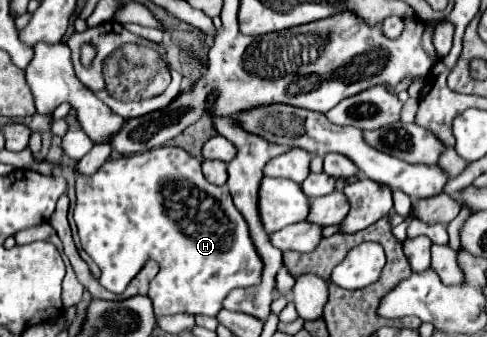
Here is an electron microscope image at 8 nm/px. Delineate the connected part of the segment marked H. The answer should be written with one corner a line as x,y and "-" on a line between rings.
159,146
155,150
147,150
143,154
133,154
133,156
121,156
115,160
107,160
93,176
79,176
77,174
77,206
75,206
75,224
79,230
79,238
81,238
81,246
83,250
93,258
93,262
101,268
101,278
99,284
103,288
107,288
109,292
121,294
127,284
135,278
135,274
143,268
143,264
147,260
155,260
159,264
159,272
157,276
151,280
149,286
149,298
153,300
153,310
157,316
165,316
165,314
203,314
203,316
217,316
217,312
221,310
221,304
225,300
225,296
233,290
233,288
245,288
245,286
255,286
261,282
261,272
263,272
263,260
249,236
249,228
245,218
239,214
239,210
235,208
229,188
227,186
215,186
209,184
201,172
201,162
197,158
193,158
191,154
187,154
183,148
175,148
175,146

